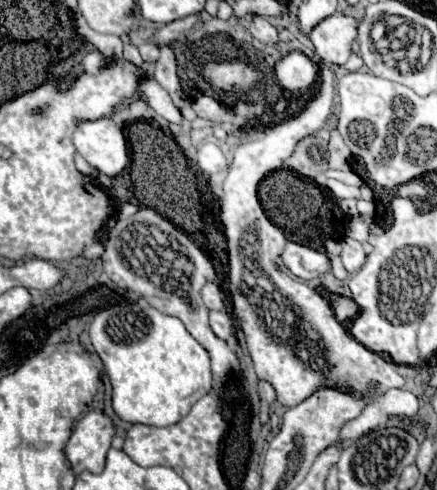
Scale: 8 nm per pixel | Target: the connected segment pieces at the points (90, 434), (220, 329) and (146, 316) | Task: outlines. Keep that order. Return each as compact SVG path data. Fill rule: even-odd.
M88 412L78 420L66 446L66 458L76 474L90 470L94 474L104 470L106 452L110 450L116 428L104 412Z
M212 310L210 312L210 326L212 326L214 334L224 338L224 340L234 332L232 316L228 312L220 312L220 310Z
M148 302L98 312L90 324L90 340L110 376L114 412L126 422L176 424L210 390L212 372L206 348L190 336L178 318L162 314Z

